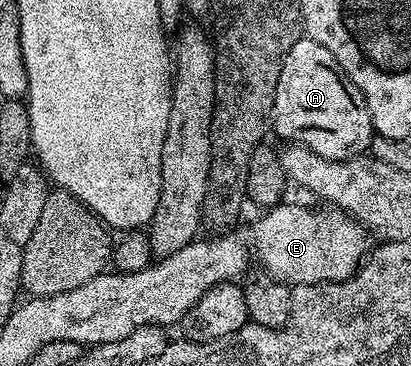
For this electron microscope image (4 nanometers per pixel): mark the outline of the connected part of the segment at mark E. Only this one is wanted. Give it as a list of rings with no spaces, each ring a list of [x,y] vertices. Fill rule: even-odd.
[[[288,202],[267,208],[248,235],[256,246],[257,257],[264,262],[263,270],[279,283],[292,287],[303,283],[337,283],[354,275],[370,251],[368,228],[339,209],[315,211]]]

